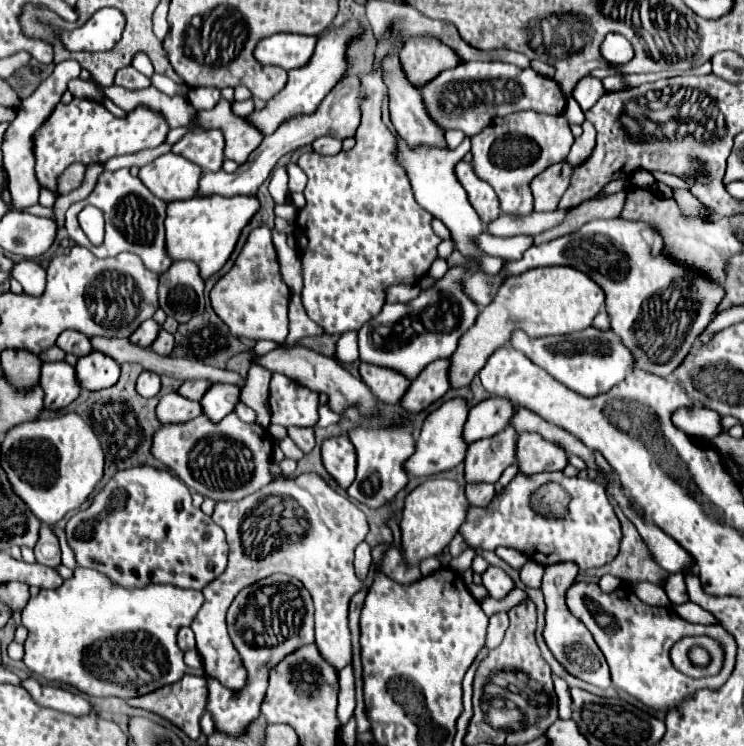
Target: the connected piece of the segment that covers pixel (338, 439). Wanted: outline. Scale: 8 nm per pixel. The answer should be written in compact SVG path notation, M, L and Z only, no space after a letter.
M335 436L323 442L323 464L327 472L339 482L341 488L349 488L355 480L355 446L347 436Z

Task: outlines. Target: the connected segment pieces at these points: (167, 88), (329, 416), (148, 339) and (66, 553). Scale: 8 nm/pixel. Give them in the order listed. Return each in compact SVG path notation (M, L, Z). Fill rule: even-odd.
M153 74L153 78L151 78L151 82L153 82L153 86L155 88L159 88L161 92L165 92L165 94L187 94L185 92L185 86L177 86L171 78L167 78L167 76L163 76L163 74ZM173 84L173 86L171 86Z
M323 404L323 406L319 406L319 422L317 422L317 426L331 426L331 424L337 424L339 420L341 420L341 414L339 412L335 412L335 410L331 410L327 404Z
M149 318L149 320L145 320L145 322L131 334L131 342L141 344L141 346L151 346L153 340L157 338L159 330L161 330L161 326L159 326L153 318Z
M59 530L59 540L61 540L61 552L63 552L63 564L69 566L69 568L75 568L77 562L75 562L75 552L67 546L67 540L65 540L65 532Z

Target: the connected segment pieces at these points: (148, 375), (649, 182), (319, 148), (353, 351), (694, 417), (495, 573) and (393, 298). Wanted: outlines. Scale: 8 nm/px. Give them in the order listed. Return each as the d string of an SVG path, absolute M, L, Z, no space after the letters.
M143 370L139 374L139 380L137 380L137 392L145 398L151 398L151 396L157 396L161 388L161 380L159 380L159 374L155 372L149 372L149 370Z
M637 170L637 172L633 172L631 180L633 180L639 188L651 188L651 186L655 184L653 176L651 176L647 170Z
M321 136L319 140L313 142L313 150L319 154L325 154L325 156L339 154L341 152L341 140L331 138L331 136Z
M345 332L345 334L337 340L335 358L337 358L341 364L351 364L351 362L359 360L359 350L357 350L357 334L355 334L355 332Z
M697 406L679 408L677 412L673 412L673 422L681 430L685 430L689 436L697 436L705 440L711 440L715 438L715 434L723 432L721 416L707 408L697 408Z
M489 566L489 570L483 574L483 584L493 598L505 598L515 588L511 576L505 570L495 566Z
M389 286L387 288L387 302L409 302L419 294L419 286Z

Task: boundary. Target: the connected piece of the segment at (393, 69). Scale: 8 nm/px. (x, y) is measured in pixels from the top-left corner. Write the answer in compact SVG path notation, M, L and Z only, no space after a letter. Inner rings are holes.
M391 56L383 62L385 66L385 82L389 86L389 94L391 94L391 100L389 100L389 110L391 110L391 122L393 126L397 128L399 136L411 146L411 148L417 148L417 146L431 146L431 148L447 148L447 142L443 142L443 134L445 130L439 130L439 126L435 126L435 120L427 114L427 108L423 106L423 98L421 94L411 88L411 84L407 82L401 66L399 66L399 56Z

